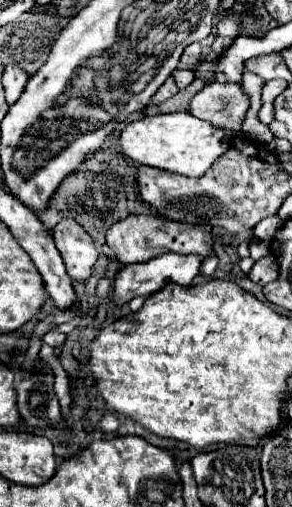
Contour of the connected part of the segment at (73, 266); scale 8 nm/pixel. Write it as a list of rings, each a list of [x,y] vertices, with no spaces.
[[[67,218],[53,228],[53,238],[67,266],[67,274],[77,282],[85,282],[97,262],[97,250],[91,236],[73,218]]]

